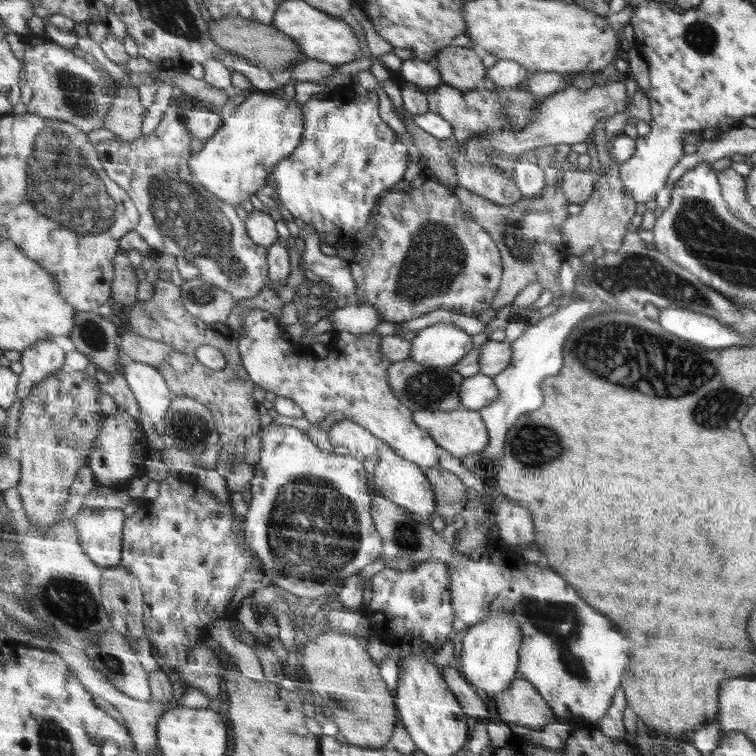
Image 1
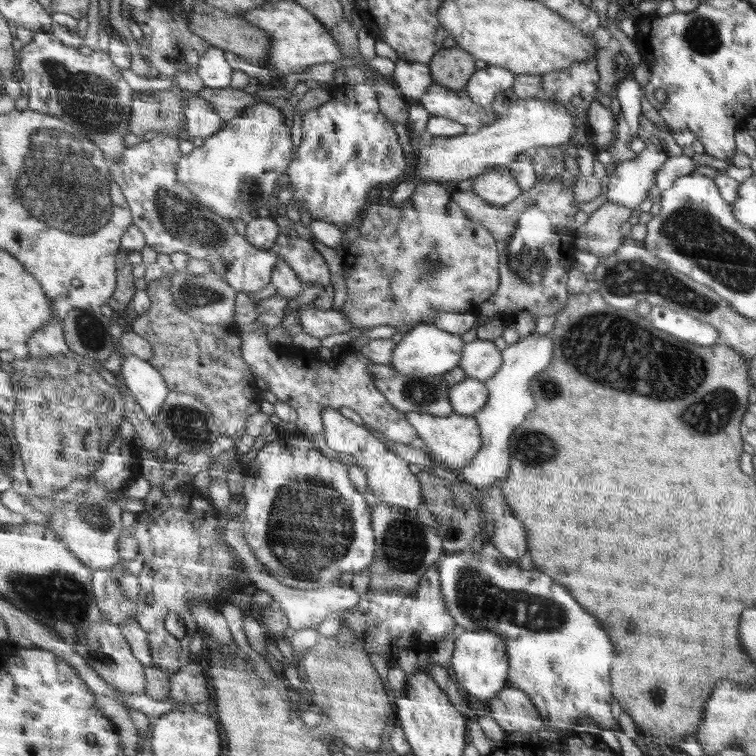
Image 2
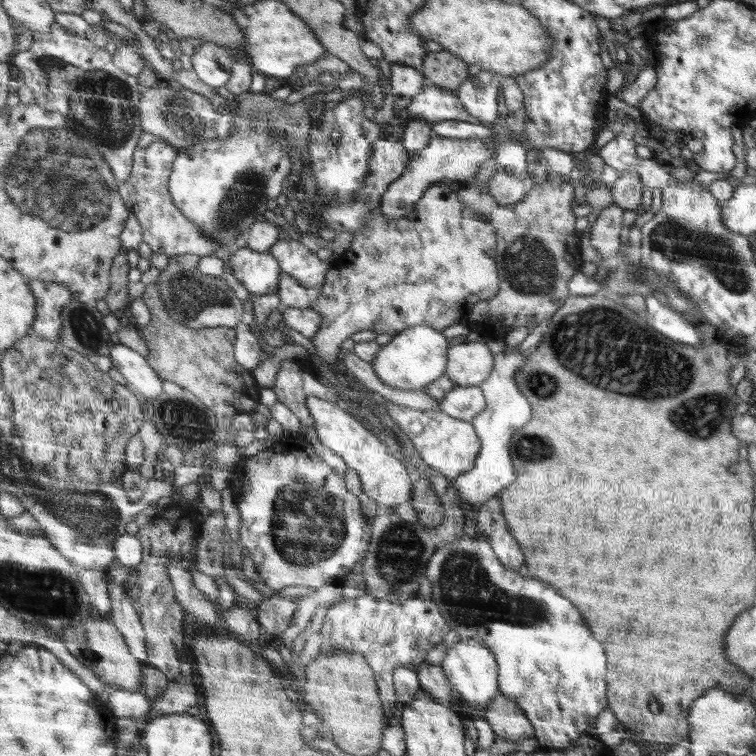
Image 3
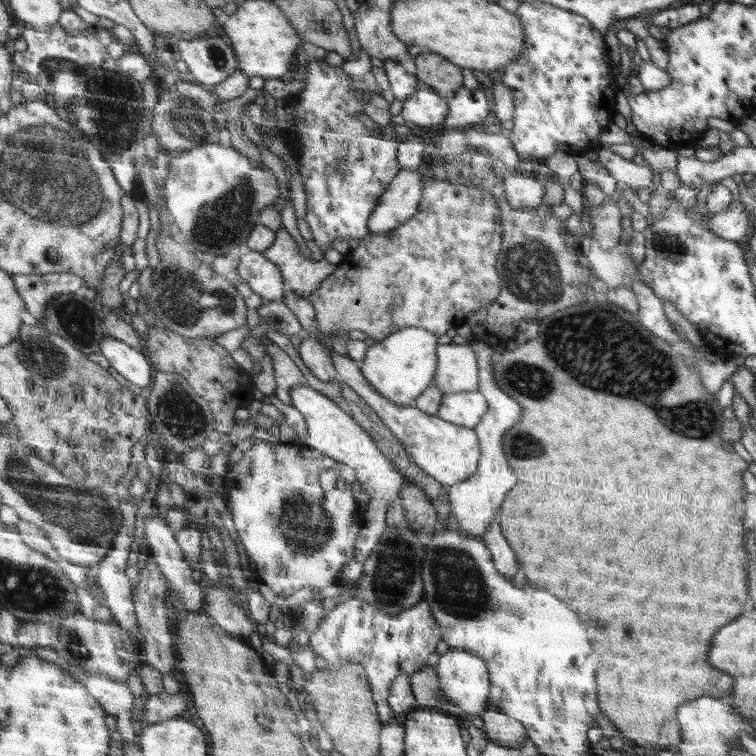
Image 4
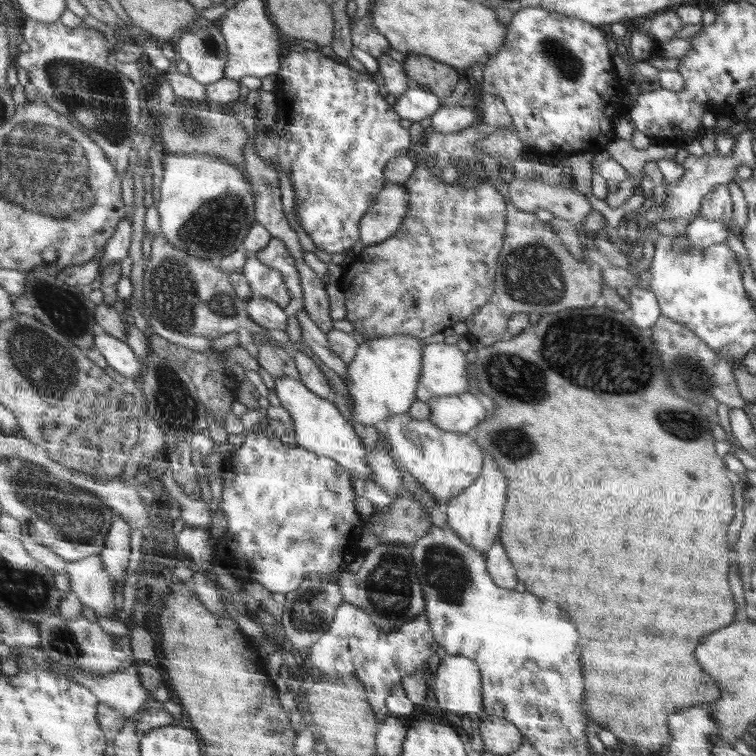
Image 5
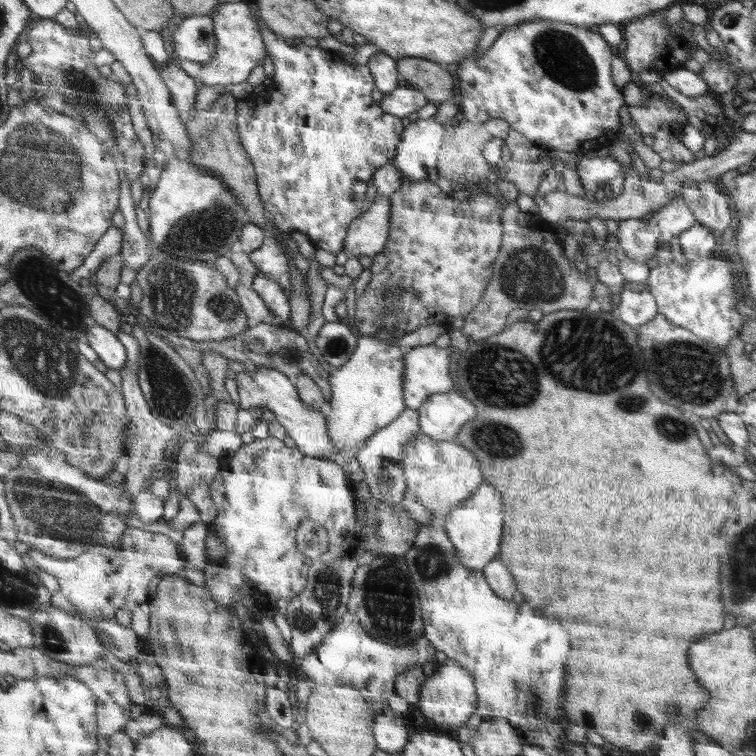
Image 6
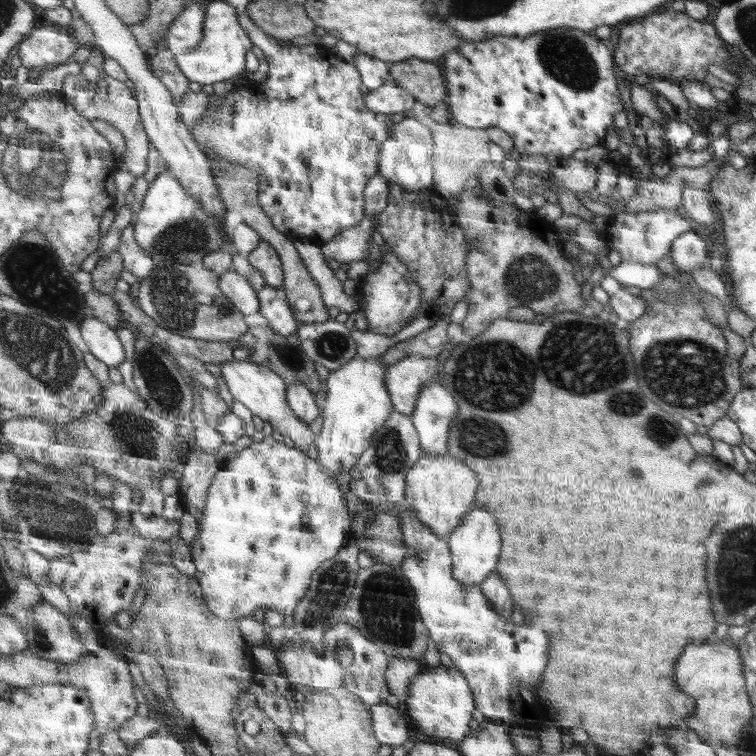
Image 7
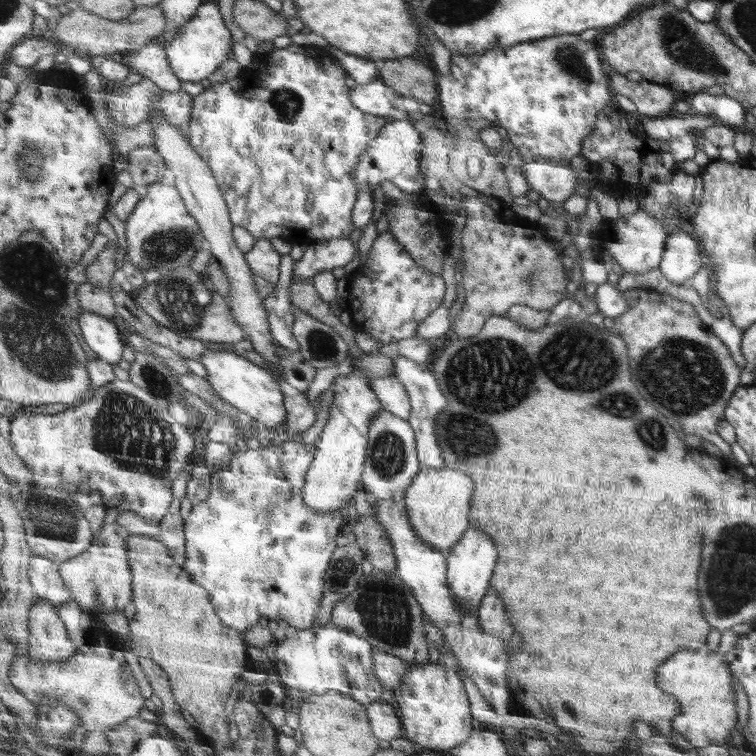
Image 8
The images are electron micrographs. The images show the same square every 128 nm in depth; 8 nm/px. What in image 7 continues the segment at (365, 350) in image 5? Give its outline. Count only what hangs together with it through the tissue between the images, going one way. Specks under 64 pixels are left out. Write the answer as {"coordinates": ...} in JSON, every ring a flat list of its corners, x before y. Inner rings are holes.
{"coordinates":[[382,356,374,359,352,358,342,367,337,368,326,380,327,397,322,403,323,425,320,435,315,442,322,470,331,476,342,476,348,479,351,469,357,464,361,454,364,453,373,438,373,434,388,420,393,410,393,401,389,397,388,386,385,385,386,364,382,363]]}

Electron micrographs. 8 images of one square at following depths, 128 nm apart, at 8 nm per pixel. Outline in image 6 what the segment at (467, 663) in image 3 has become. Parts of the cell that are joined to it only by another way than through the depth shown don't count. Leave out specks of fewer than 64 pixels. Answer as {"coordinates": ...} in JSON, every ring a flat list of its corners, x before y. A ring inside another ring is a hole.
{"coordinates":[[451,661,436,666,434,674,428,677,421,688,420,702,417,705,420,712,436,728,458,730,464,722,472,716,476,708,476,694,474,692,475,678,470,676,470,671,458,663]]}

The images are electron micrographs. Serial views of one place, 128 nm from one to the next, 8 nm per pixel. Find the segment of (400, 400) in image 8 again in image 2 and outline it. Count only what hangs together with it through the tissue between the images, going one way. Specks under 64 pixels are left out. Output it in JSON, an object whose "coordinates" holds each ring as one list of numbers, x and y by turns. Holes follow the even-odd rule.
{"coordinates":[[476,338,465,343,460,365,468,378,486,381,492,378,504,362,502,350,496,348,492,340]]}

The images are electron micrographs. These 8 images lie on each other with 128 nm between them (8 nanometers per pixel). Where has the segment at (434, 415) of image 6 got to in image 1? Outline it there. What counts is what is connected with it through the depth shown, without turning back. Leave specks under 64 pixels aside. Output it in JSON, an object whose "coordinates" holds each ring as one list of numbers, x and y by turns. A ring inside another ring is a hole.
{"coordinates":[[477,373,462,381,459,401,464,408,480,411,492,401,496,401,499,394,495,378]]}

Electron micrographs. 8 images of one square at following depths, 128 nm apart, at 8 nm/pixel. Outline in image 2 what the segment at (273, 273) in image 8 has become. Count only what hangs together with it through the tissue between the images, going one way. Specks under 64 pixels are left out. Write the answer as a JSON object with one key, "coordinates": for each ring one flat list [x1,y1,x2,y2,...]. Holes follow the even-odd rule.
{"coordinates":[[279,236,270,250,292,268,305,287,326,286,326,282,330,282,330,269,310,241,299,236]]}

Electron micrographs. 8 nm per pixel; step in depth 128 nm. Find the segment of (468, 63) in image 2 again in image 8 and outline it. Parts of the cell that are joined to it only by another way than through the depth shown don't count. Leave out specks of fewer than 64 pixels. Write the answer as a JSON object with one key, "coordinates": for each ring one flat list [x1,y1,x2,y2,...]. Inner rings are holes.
{"coordinates":[[422,57,385,60,379,68,380,80,404,97,432,106,438,96,434,72,422,64]]}

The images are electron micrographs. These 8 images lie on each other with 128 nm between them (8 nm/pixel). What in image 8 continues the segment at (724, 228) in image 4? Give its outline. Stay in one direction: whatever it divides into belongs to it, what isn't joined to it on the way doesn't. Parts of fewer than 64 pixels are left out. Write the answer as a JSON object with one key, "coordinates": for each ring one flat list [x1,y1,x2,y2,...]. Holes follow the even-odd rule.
{"coordinates":[[690,230,672,232,665,238,664,252,659,264,664,278,674,286,692,278,702,266,702,254,698,241,690,236]]}

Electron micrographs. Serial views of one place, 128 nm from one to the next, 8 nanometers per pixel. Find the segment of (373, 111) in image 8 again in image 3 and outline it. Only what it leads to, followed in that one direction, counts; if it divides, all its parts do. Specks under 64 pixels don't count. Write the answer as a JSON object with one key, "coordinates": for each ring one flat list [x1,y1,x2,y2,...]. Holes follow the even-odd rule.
{"coordinates":[[426,78,422,85,422,92,412,98,412,102,399,119,400,121,422,119,431,125,450,120,472,124,482,123,480,119,470,115,470,112,462,107,461,99,458,99,456,92,437,87]]}

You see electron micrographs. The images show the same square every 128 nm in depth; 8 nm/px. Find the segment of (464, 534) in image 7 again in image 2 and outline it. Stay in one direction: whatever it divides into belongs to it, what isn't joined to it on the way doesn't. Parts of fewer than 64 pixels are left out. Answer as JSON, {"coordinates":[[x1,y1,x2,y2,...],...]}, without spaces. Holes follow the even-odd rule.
{"coordinates":[[532,332,531,335,512,345,508,345,501,354,504,356,502,366,497,370,492,378,484,383,489,389,488,404,478,413,473,415,477,419,477,425,481,429,481,438,484,440,483,448,476,457,465,468,459,469,459,476,466,483,477,489,488,489,492,484,497,484,507,477,508,462,510,462,510,452,508,452,508,442,515,429,523,424,526,416,534,410,534,397,529,389,529,382,533,376,542,374,547,366,552,364,553,355,553,334,539,335]]}

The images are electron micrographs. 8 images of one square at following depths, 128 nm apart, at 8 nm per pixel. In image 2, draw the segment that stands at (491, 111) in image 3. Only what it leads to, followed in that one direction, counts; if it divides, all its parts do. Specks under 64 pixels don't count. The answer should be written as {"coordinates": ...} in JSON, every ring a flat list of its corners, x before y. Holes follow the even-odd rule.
{"coordinates":[[487,65,483,69,477,69,464,92,470,95,474,105,490,107,498,93,507,94,513,88,516,78,517,76,507,68]]}

